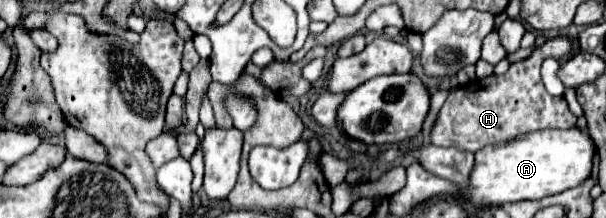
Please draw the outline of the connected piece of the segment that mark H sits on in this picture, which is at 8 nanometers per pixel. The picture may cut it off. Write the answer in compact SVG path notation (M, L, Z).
M557 35L547 39L541 47L525 59L511 63L505 75L489 75L485 79L475 79L473 83L453 89L441 107L437 123L431 131L431 143L437 147L457 147L463 151L479 151L487 145L501 141L511 141L517 135L531 133L537 129L557 127L569 129L577 123L577 117L569 111L565 97L553 97L545 91L539 69L549 57L563 61L571 57L573 39L569 35Z

